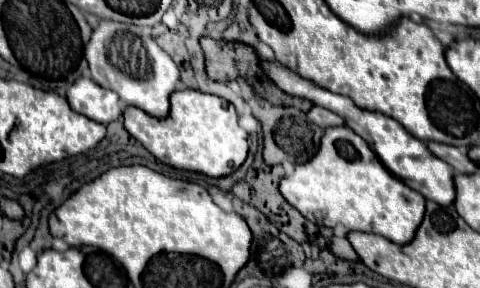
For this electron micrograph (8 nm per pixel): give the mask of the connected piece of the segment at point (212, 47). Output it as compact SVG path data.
M208 36L200 38L200 46L204 50L206 72L212 80L232 80L238 78L238 64L236 72L232 72L232 42L216 42Z

